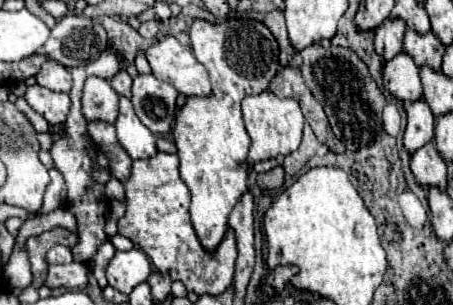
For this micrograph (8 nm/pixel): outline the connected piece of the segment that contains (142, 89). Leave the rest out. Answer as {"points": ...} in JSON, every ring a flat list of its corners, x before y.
{"points":[[138,75,132,85,132,105,140,121,156,135,166,135,176,123,178,91,154,75]]}

